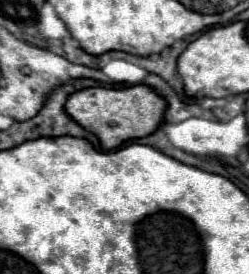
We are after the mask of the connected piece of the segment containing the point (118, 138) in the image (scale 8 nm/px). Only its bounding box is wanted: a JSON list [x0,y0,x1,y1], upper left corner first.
[67,86,167,150]

